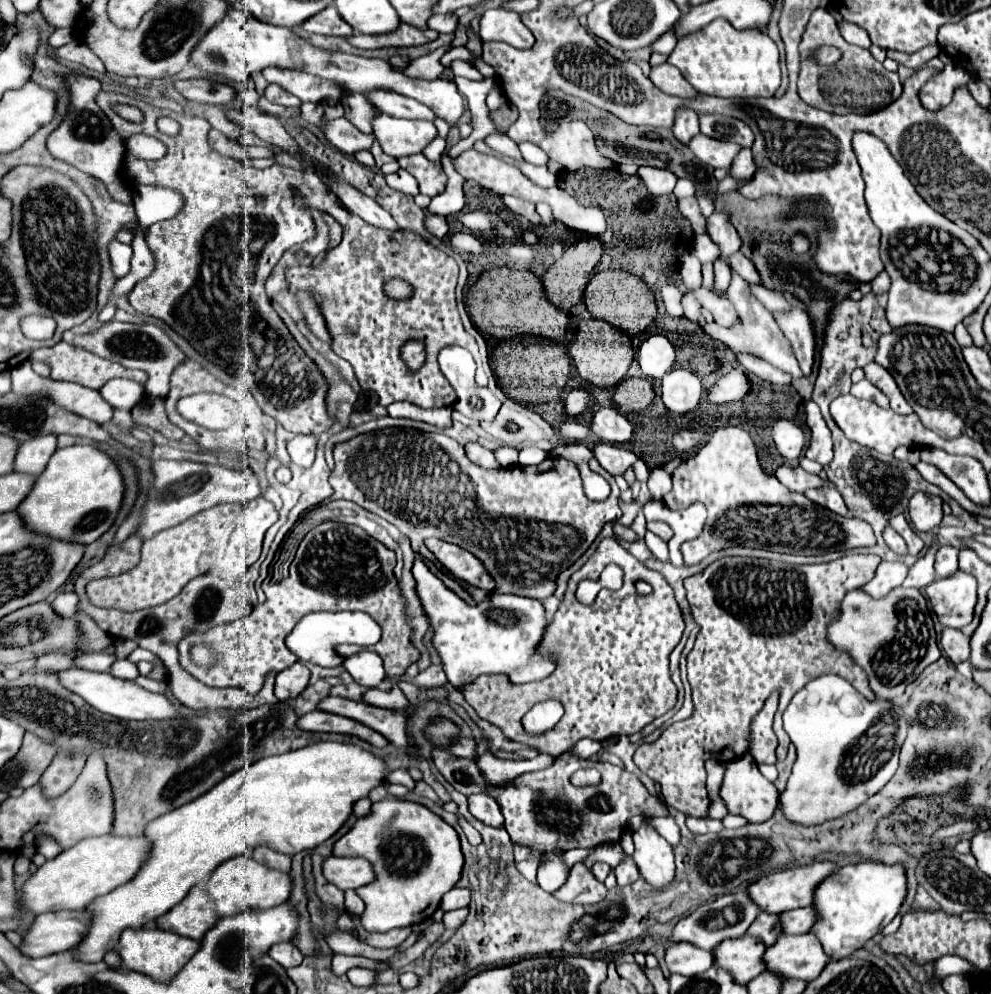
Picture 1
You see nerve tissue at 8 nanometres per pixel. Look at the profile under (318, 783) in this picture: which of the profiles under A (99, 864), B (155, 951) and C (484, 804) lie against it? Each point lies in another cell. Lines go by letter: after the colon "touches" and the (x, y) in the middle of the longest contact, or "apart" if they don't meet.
A: touches (132, 878)
B: touches (125, 929)
C: apart

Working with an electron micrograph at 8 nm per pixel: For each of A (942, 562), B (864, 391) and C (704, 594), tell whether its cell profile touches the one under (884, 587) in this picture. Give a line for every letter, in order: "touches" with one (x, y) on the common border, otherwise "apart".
A: apart
B: apart
C: touches (872, 576)

